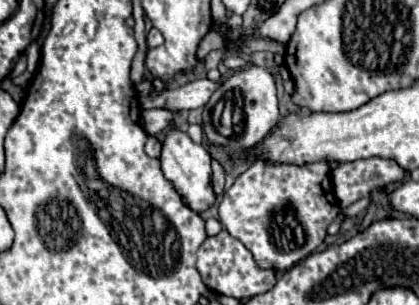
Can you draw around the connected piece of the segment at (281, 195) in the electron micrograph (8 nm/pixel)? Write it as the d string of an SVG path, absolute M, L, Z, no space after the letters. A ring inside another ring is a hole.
M253 163L235 179L231 189L225 191L219 205L219 219L227 231L253 253L259 267L273 271L287 271L311 255L327 237L327 227L337 213L339 205L331 187L329 163L307 163L307 167L291 167L291 163ZM283 207L291 207L291 211L299 215L303 231L307 231L307 243L303 243L299 251L279 251L279 247L271 243L271 235L267 235L271 211L283 211Z

